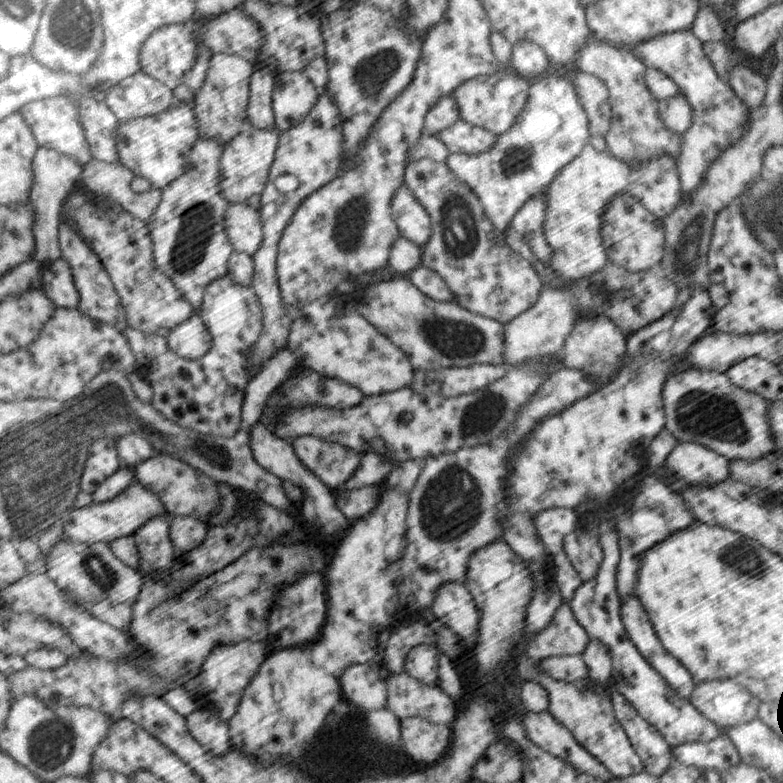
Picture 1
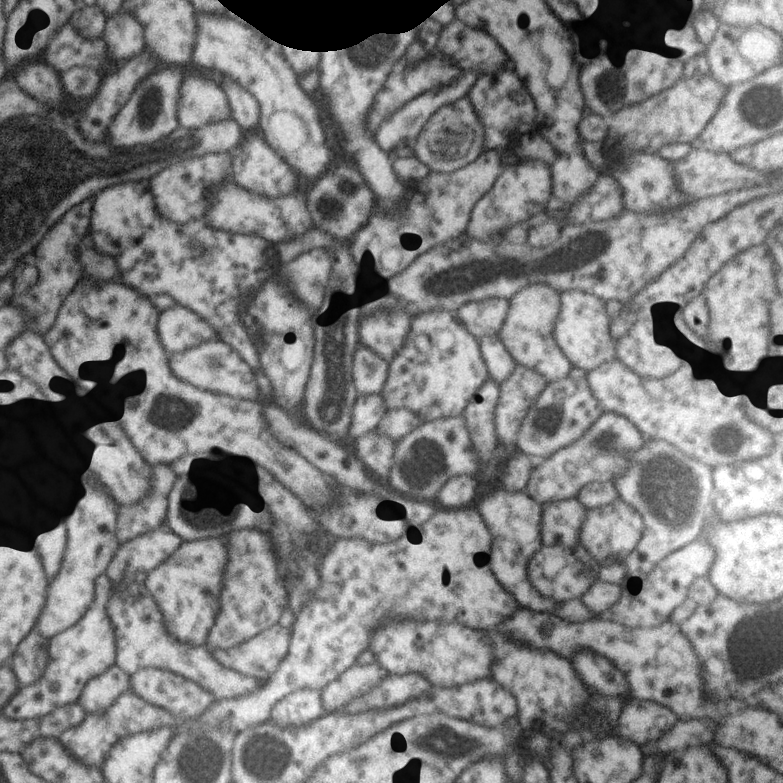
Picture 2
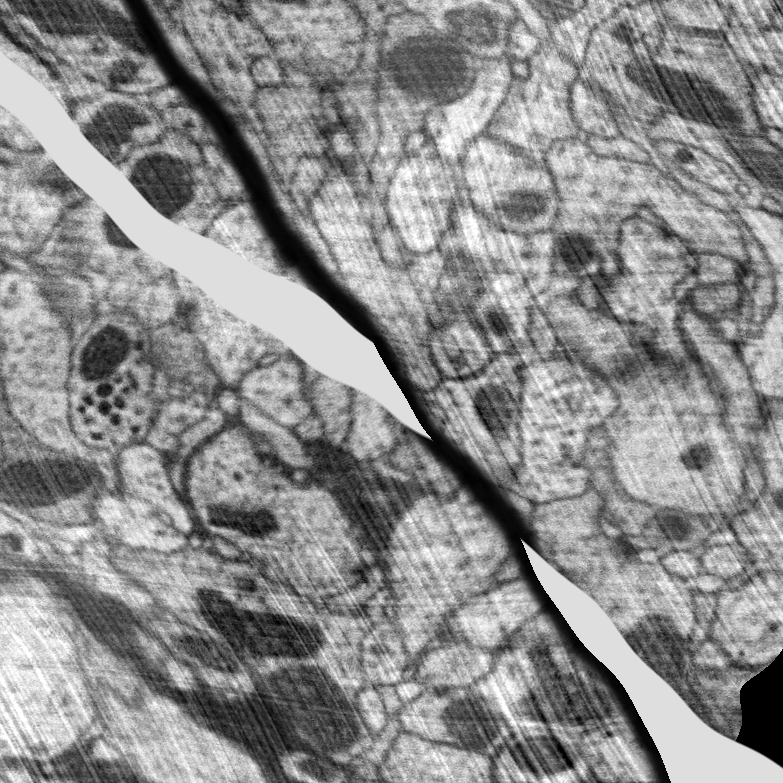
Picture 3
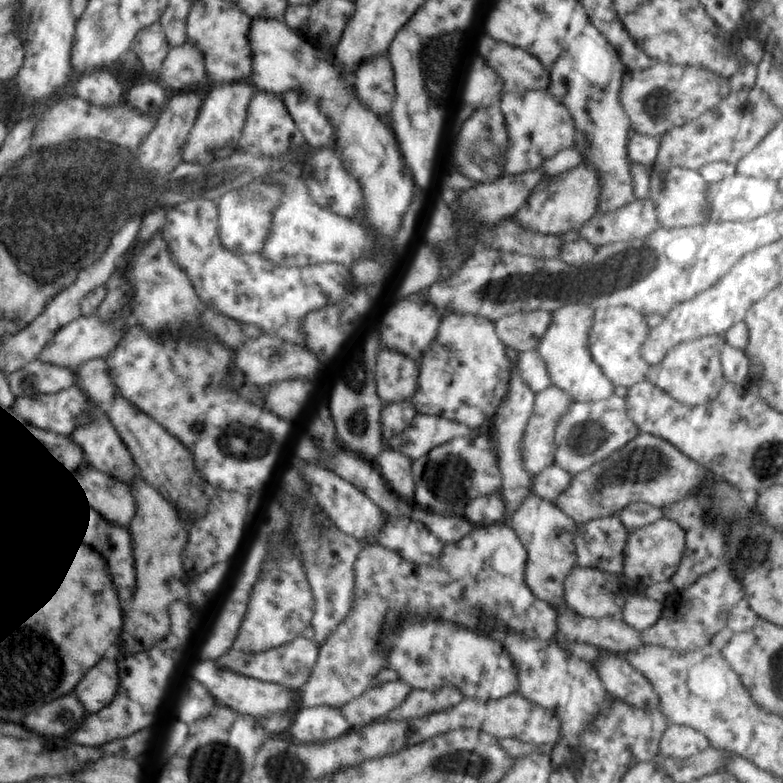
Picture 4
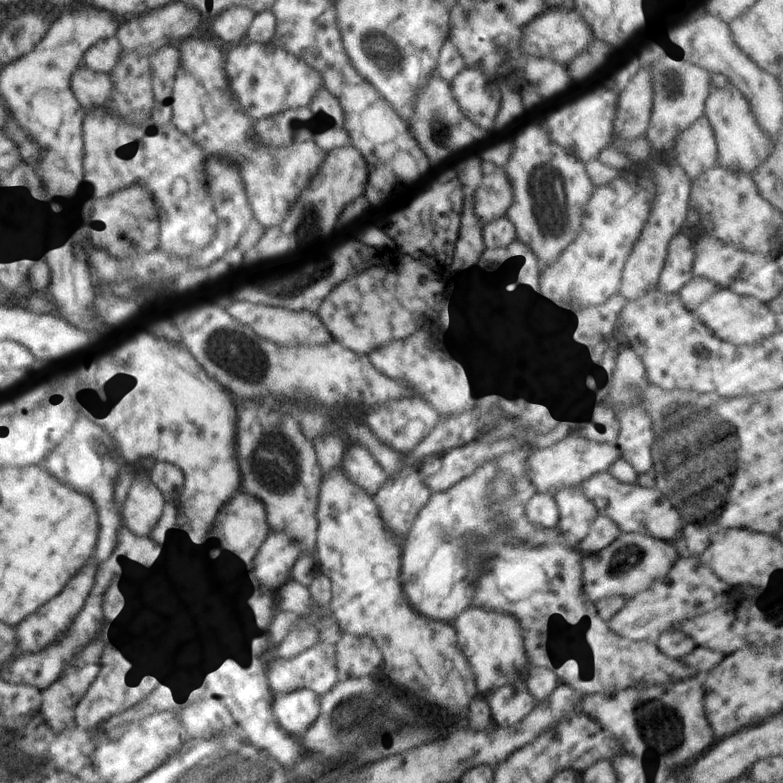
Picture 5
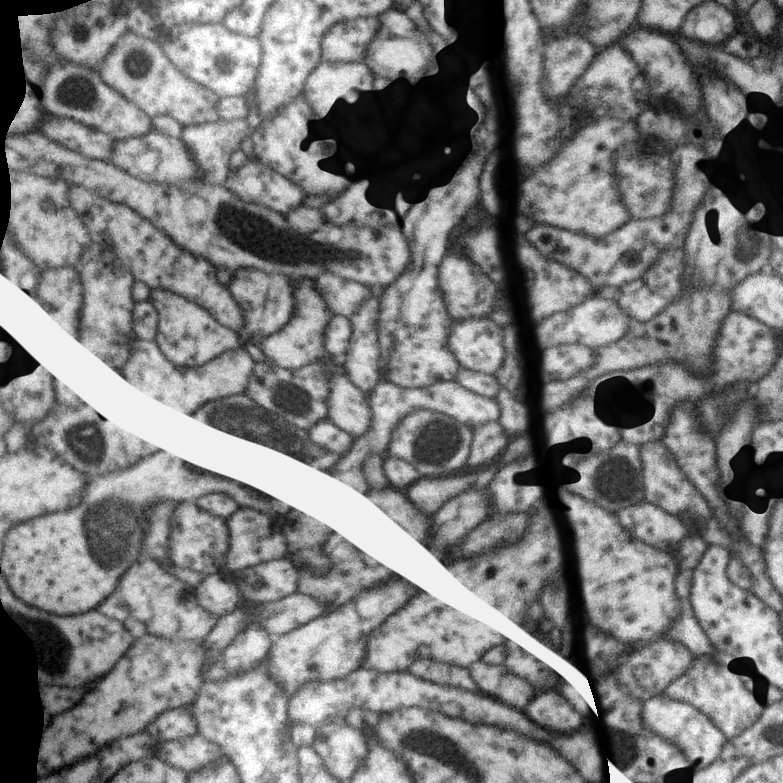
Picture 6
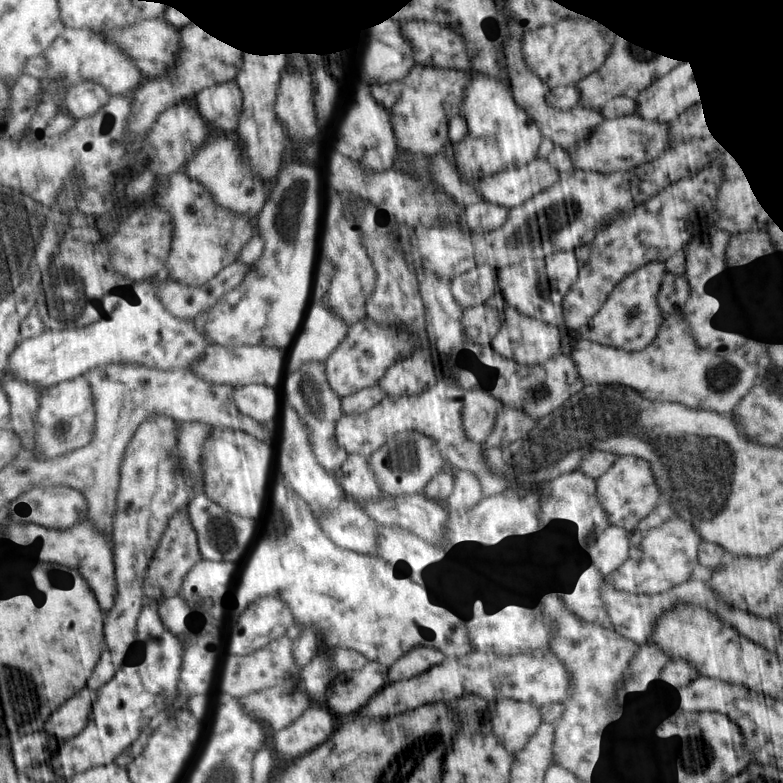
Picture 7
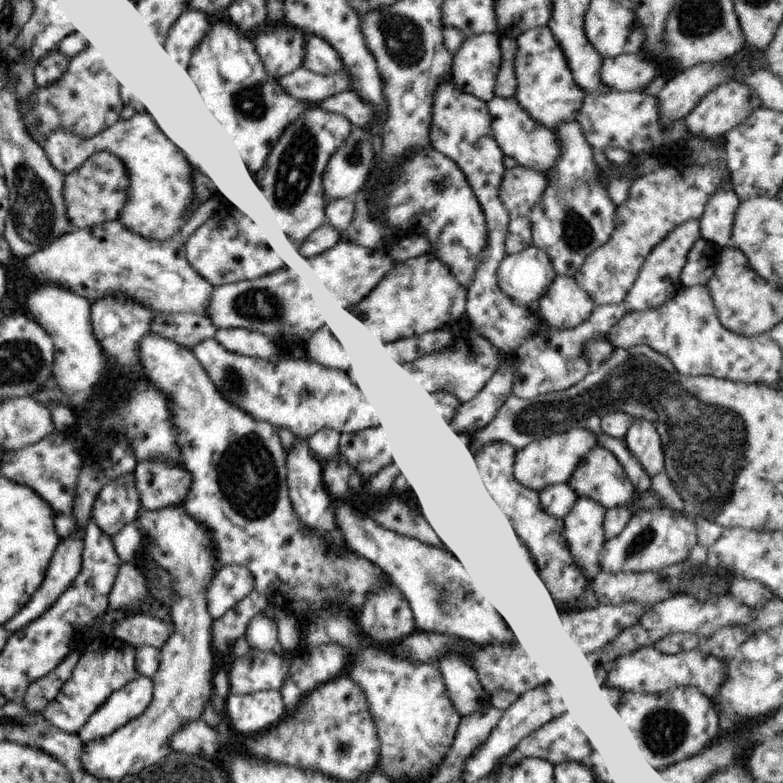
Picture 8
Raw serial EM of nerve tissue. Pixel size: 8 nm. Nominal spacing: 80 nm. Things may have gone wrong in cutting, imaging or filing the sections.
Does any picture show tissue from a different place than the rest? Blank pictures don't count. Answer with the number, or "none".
3

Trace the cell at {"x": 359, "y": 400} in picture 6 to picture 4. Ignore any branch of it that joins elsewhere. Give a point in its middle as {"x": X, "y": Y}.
{"x": 549, "y": 405}

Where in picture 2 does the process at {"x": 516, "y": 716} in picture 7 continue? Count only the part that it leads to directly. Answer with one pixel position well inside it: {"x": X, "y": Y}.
{"x": 488, "y": 780}

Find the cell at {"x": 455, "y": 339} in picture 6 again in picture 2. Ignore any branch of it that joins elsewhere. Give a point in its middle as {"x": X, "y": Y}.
{"x": 370, "y": 374}

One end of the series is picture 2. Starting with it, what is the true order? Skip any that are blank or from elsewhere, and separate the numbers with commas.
2, 4, 6, 7, 8, 1, 5

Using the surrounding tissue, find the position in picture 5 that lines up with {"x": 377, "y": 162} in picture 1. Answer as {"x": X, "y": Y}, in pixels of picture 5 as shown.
{"x": 389, "y": 157}

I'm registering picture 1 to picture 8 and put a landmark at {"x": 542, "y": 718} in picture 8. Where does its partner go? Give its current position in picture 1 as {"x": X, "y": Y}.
{"x": 142, "y": 723}

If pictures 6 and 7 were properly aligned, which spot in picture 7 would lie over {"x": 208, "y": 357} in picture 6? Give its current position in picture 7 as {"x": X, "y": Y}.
{"x": 613, "y": 342}

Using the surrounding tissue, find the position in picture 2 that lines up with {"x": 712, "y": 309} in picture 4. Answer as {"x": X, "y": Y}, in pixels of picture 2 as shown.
{"x": 668, "y": 286}

